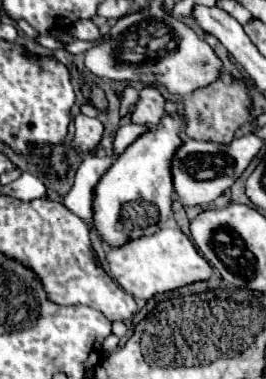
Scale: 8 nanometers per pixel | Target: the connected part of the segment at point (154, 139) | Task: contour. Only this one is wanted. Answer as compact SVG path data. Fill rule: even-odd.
M165 115L161 125L151 127L145 135L133 141L99 179L93 195L93 227L109 247L121 247L131 239L153 235L165 227L171 215L173 195L169 159L181 145L179 127L179 115Z

